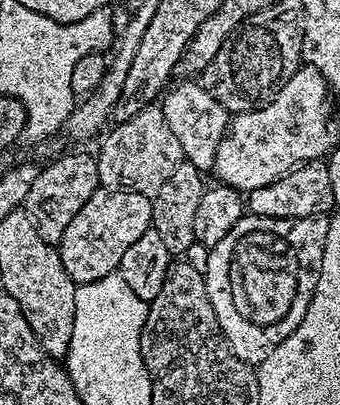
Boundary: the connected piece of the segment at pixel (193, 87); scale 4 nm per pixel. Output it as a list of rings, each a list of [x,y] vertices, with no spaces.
[[[191,78],[180,79],[180,84],[172,83],[162,93],[161,107],[169,130],[173,130],[185,160],[200,170],[210,169],[215,163],[215,151],[229,130],[229,113],[203,89],[202,83]]]

